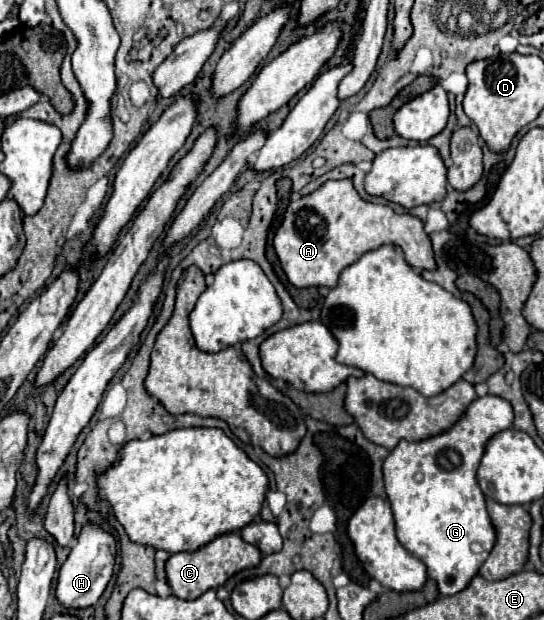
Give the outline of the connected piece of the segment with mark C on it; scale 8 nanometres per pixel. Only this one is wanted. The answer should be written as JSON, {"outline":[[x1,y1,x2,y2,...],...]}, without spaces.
{"outline":[[228,532,228,534,216,536,214,540,210,540,208,544,200,546,194,552,172,554,166,562,166,576,168,576,168,584,170,584,174,596,178,596,182,600,194,600,194,598,202,596,206,590,222,586,232,574,236,574,244,568,256,566,260,562,260,558,262,558,262,554,256,546,242,540,242,536,238,532]]}

